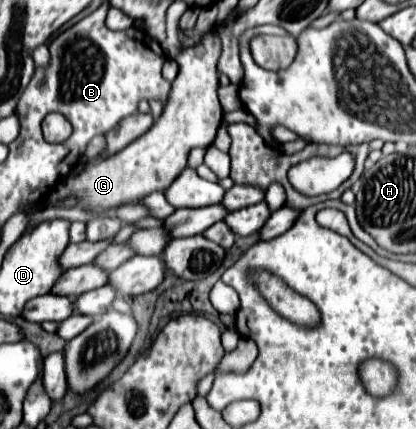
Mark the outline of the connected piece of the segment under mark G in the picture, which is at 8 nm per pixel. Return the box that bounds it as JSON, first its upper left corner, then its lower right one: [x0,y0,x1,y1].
[49,31,221,213]

